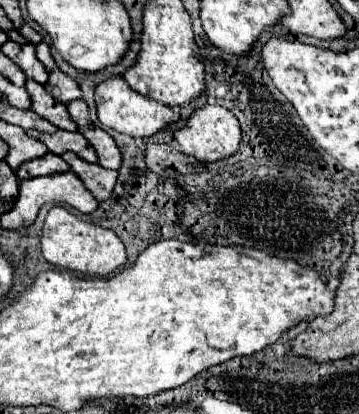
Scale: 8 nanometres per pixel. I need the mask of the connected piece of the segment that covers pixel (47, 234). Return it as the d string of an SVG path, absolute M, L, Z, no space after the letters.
M54 205L48 211L44 227L42 227L40 243L42 243L42 255L48 263L60 269L84 273L90 277L106 277L126 263L124 243L116 237L112 229L104 229L88 221L82 221L60 205Z

